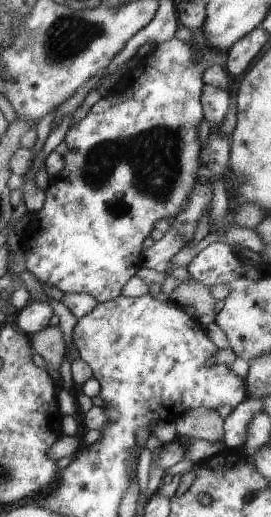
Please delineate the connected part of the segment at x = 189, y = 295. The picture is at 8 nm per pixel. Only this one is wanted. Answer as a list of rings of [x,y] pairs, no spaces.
[[[195,280],[178,282],[168,296],[168,301],[175,302],[183,308],[186,305],[193,307],[193,318],[203,328],[214,321],[216,300],[212,298],[207,287],[203,287]]]

